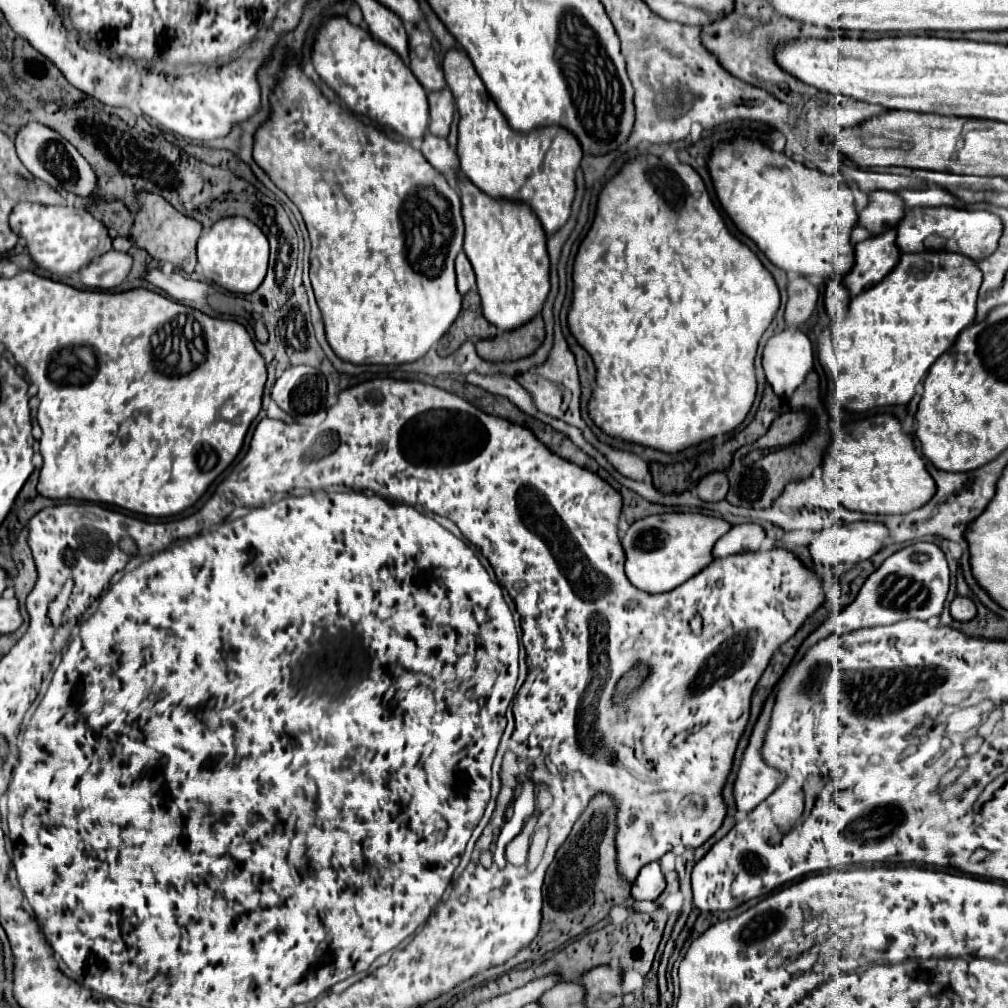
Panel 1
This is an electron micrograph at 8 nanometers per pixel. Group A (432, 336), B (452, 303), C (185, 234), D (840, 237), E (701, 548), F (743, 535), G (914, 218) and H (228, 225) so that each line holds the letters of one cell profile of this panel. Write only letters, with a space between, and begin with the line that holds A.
A B
C
D
E
F
G
H

